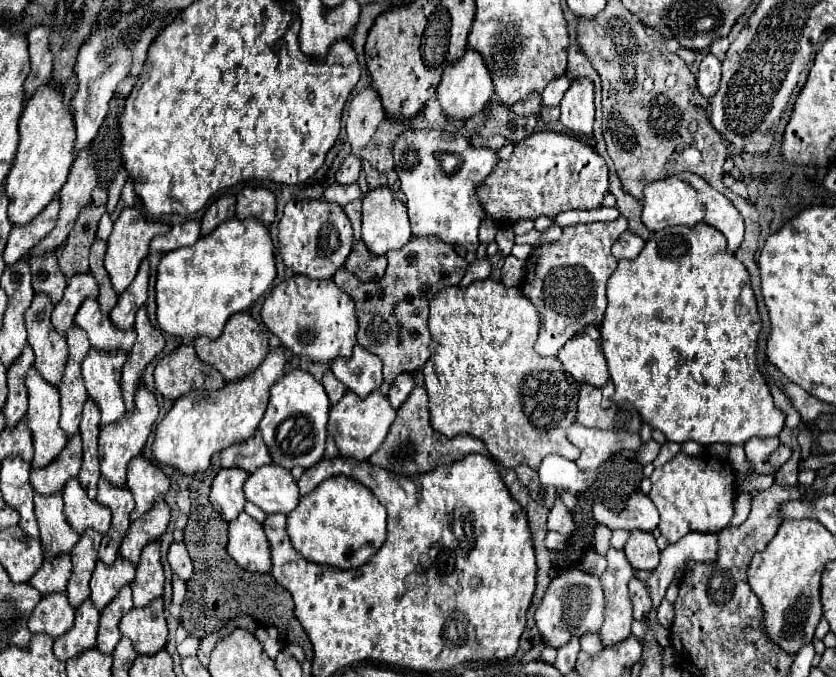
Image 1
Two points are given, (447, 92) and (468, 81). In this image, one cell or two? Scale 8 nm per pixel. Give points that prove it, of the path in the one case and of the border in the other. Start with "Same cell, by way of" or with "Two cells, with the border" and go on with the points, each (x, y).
Same cell, by way of (462, 96)

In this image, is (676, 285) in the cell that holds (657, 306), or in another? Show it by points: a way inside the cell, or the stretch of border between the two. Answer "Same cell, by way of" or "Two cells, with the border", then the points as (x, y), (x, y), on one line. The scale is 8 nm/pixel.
Same cell, by way of (666, 294)

